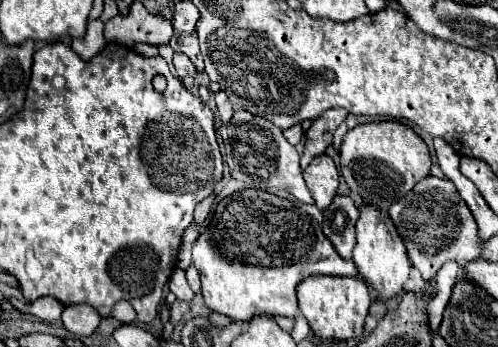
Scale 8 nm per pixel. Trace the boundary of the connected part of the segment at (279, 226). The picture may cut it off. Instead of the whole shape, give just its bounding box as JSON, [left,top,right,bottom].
[192,189,358,321]

